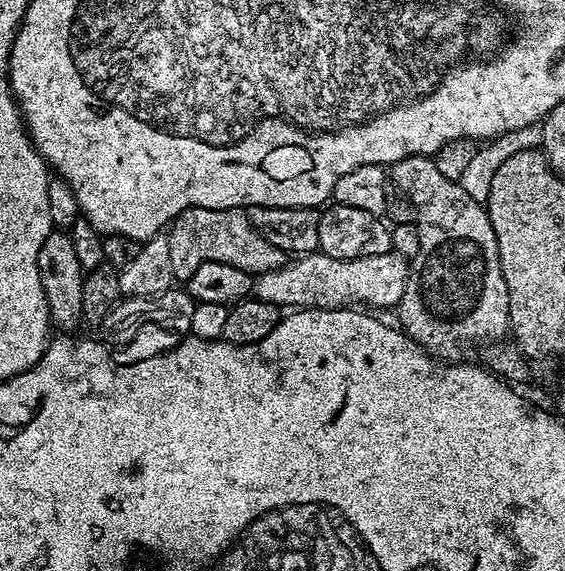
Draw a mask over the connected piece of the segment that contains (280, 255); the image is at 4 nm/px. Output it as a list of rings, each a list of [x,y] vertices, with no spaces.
[[[192,206],[173,219],[167,230],[169,247],[171,248],[171,272],[174,279],[187,280],[199,264],[218,262],[219,264],[235,264],[235,268],[243,268],[248,274],[266,274],[278,270],[287,261],[285,251],[275,248],[253,225],[244,209],[208,210]]]

